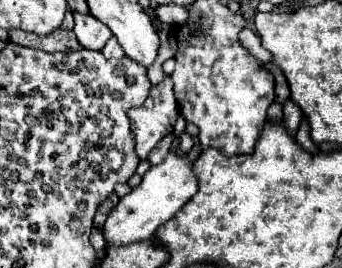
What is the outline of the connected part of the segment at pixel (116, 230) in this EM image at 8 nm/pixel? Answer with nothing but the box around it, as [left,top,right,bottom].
[104,153,198,249]

